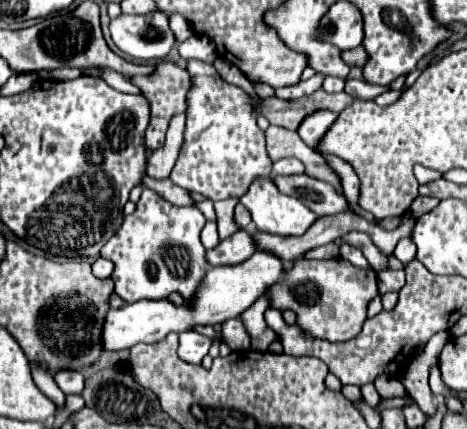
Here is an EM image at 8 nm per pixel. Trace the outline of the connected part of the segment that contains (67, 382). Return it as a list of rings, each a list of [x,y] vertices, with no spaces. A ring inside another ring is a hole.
[[[57,371],[53,375],[53,379],[55,379],[55,383],[59,385],[59,389],[65,395],[81,393],[83,391],[83,375],[77,373],[77,371]]]

